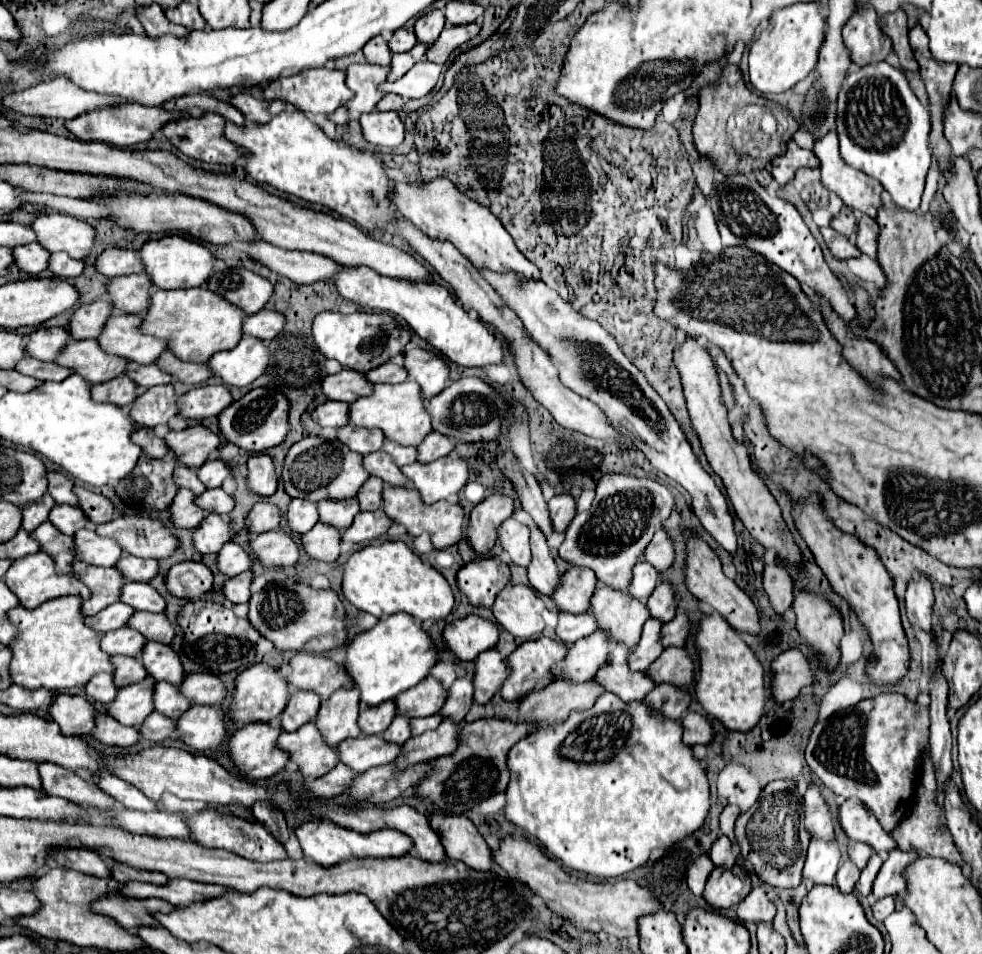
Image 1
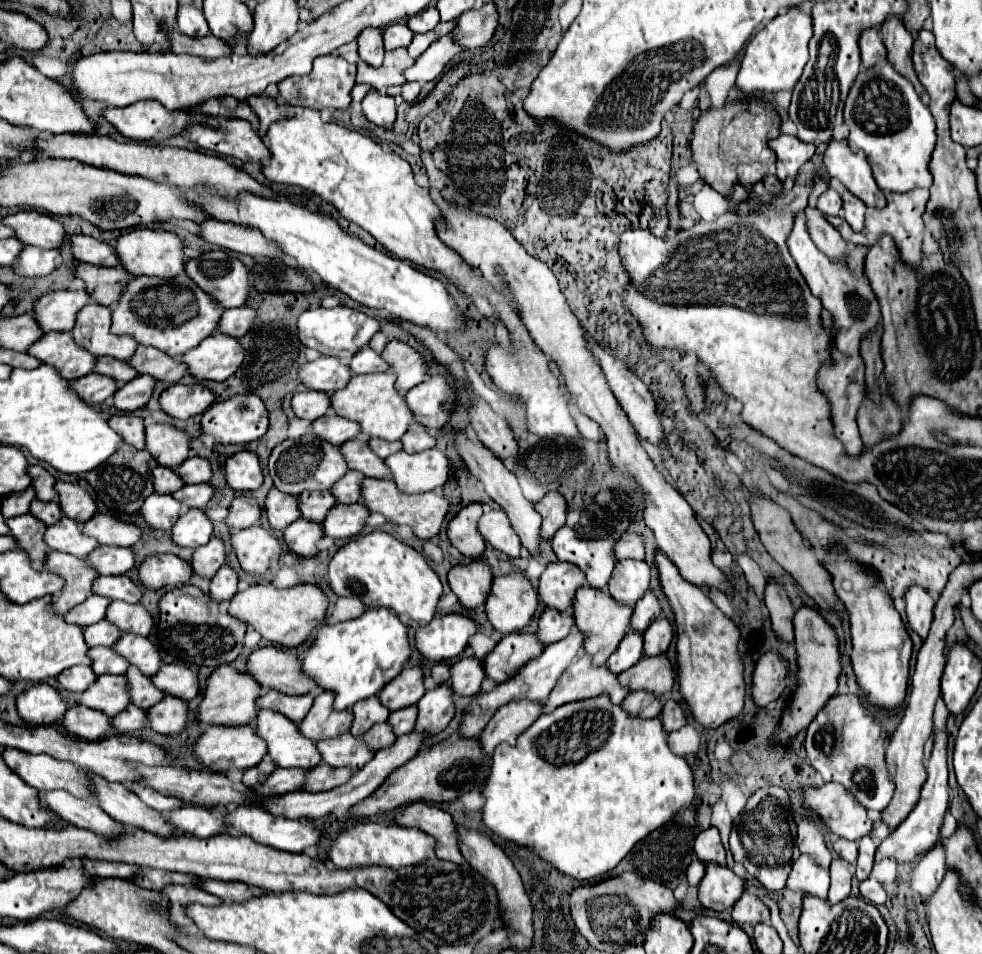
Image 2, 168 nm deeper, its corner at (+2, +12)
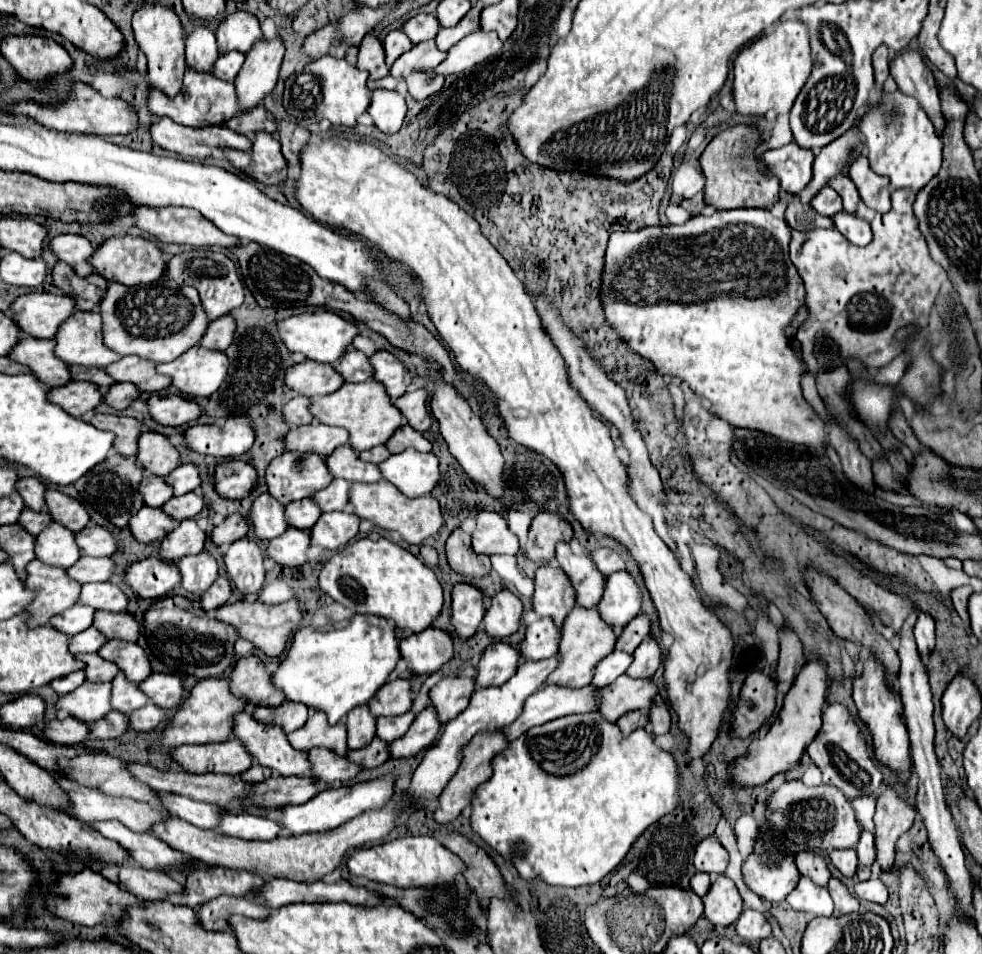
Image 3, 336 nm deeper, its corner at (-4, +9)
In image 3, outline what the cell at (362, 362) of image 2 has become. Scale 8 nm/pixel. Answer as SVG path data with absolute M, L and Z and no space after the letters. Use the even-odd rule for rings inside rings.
M347 351L341 361L337 365L333 365L333 369L349 383L361 383L373 377L373 367L369 363L369 357L361 351Z

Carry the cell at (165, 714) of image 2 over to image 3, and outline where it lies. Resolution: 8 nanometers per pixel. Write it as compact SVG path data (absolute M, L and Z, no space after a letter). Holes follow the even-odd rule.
M147 703L145 707L141 707L129 715L129 727L135 731L151 731L161 721L163 721L163 709L155 707L153 703Z

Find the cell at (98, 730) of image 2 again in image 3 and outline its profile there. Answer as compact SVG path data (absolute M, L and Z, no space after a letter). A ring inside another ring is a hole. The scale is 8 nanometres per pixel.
M53 719L41 727L41 733L57 745L79 745L89 739L89 725L79 723L79 719Z

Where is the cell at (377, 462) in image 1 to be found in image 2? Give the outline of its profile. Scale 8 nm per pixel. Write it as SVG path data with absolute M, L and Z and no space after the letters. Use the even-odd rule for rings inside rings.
M353 438L345 444L341 444L341 452L349 464L351 470L359 470L369 478L391 478L389 466L385 460L381 460L369 446L367 440Z

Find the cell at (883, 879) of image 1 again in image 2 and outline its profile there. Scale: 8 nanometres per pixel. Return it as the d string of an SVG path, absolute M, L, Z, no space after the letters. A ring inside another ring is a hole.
M939 730L933 732L933 750L929 754L927 760L927 780L921 788L921 798L917 802L917 806L911 810L911 814L891 832L889 838L885 838L881 842L881 846L877 848L875 860L883 860L883 858L893 858L899 864L911 864L915 862L921 854L929 852L935 842L941 838L941 828L943 828L943 818L947 814L949 808L949 786L947 786L947 730Z

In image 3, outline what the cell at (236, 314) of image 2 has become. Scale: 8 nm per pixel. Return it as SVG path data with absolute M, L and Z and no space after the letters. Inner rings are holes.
M229 315L219 317L215 321L209 323L207 333L203 335L203 339L199 341L201 347L205 349L215 349L215 351L225 351L231 345L233 339L233 331L235 331L235 323Z

